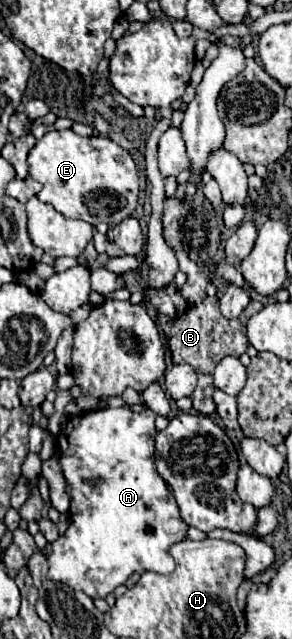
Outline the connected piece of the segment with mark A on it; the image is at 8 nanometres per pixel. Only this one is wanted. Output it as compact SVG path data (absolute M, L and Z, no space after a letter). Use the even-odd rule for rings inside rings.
M104 408L104 410L94 410L94 412L84 412L84 414L78 414L78 416L72 416L72 420L66 422L64 426L64 440L66 440L66 446L60 442L62 446L62 454L58 458L58 464L60 464L60 470L68 482L68 488L66 492L70 494L70 502L72 502L72 522L66 530L66 534L62 534L58 540L50 544L50 558L48 558L48 564L50 564L50 570L48 570L48 578L56 580L56 582L62 582L62 584L68 584L70 588L74 590L82 590L84 594L88 594L90 598L104 598L106 594L110 594L116 586L124 584L132 572L146 572L146 570L154 570L158 574L168 574L174 570L174 560L166 554L166 550L184 540L184 534L188 530L188 526L180 520L180 510L178 510L178 504L174 502L174 496L168 492L168 486L166 482L162 482L162 478L158 478L158 472L156 472L156 466L154 466L154 438L156 438L156 428L154 428L154 418L156 414L152 410L144 410L144 412L132 412L130 408Z

